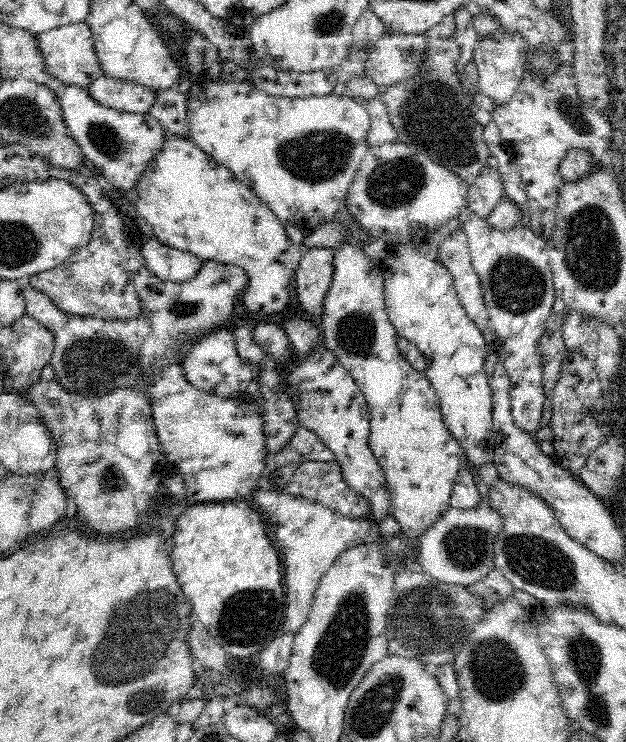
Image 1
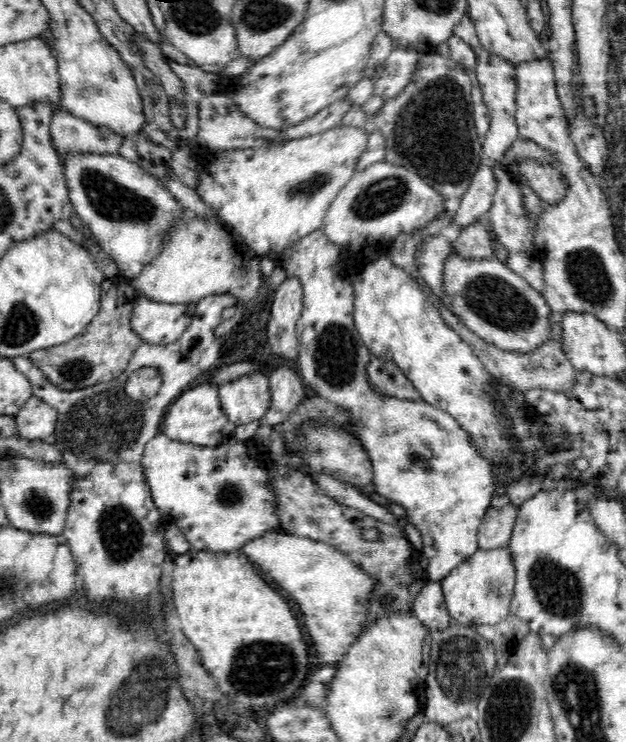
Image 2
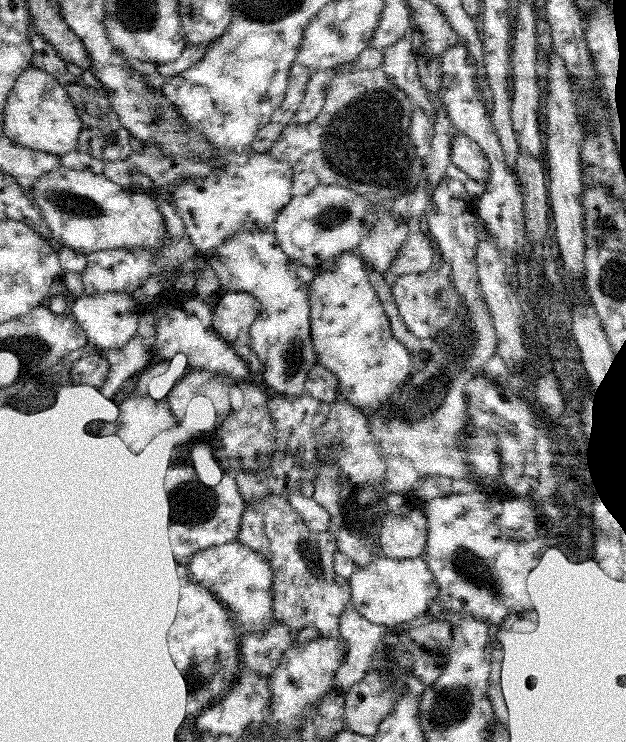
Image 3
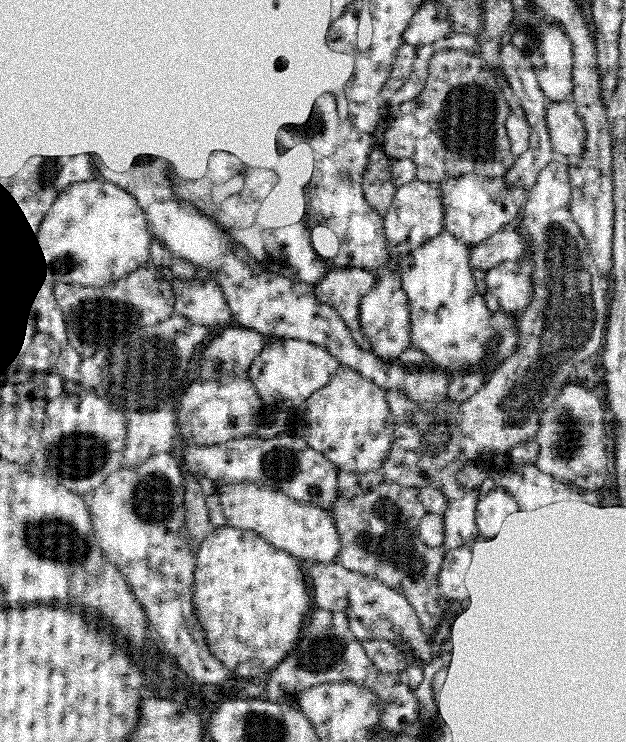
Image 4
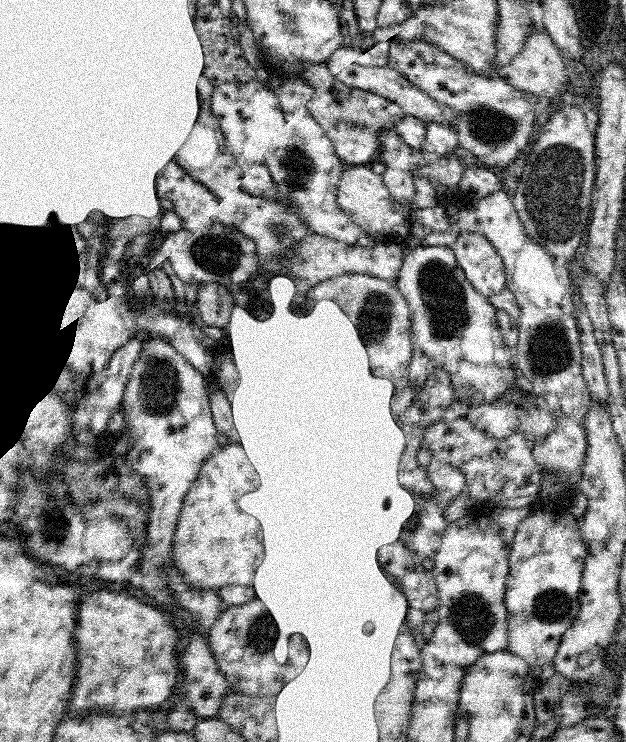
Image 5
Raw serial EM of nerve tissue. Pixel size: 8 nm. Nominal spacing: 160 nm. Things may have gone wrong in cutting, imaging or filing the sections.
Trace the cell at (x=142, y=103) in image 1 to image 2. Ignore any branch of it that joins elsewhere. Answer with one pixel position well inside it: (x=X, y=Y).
(x=69, y=132)

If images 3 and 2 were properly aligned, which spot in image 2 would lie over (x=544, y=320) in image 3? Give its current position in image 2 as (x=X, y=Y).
(x=605, y=307)

